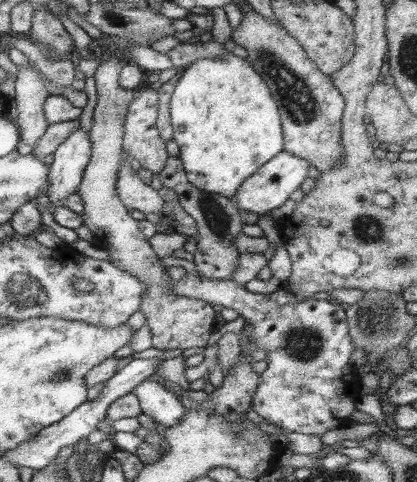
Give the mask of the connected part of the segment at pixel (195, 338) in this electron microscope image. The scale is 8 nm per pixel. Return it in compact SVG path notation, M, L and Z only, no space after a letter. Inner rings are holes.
M105 51L101 53L103 59L93 75L95 79L95 89L97 89L97 107L93 109L93 123L91 123L91 129L89 129L89 137L91 137L91 143L93 143L93 153L91 153L91 159L89 159L89 165L85 167L85 175L83 175L83 181L79 185L79 199L83 201L83 213L81 213L81 219L83 219L83 225L91 231L91 235L95 237L95 243L107 251L109 255L109 261L119 267L121 271L129 271L131 275L137 275L141 277L143 281L149 283L149 289L147 293L143 295L143 301L141 301L141 313L145 315L145 321L149 325L149 331L151 331L151 347L155 349L189 349L189 347L203 347L207 343L207 339L213 335L213 317L217 315L213 311L211 305L199 301L199 299L191 299L191 297L177 297L173 293L167 291L167 281L171 281L163 269L167 267L161 267L157 263L157 255L153 253L151 245L149 245L149 239L145 239L137 227L137 221L131 219L127 215L127 209L125 203L121 203L121 199L117 199L117 163L119 163L119 153L121 153L121 135L125 135L125 115L127 115L127 107L129 103L133 101L133 91L127 91L119 85L119 71L123 65L127 65L121 57L111 57L113 53Z

